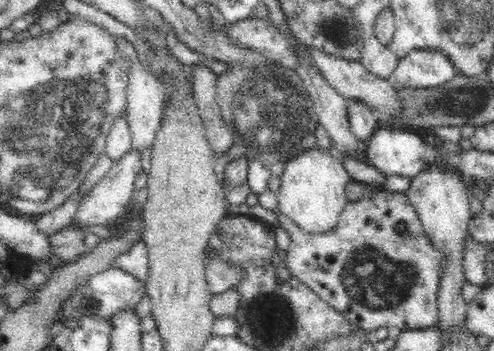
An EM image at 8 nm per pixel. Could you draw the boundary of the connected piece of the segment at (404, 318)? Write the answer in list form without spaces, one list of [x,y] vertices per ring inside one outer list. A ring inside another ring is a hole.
[[[379,191],[372,198],[349,201],[334,229],[325,232],[300,229],[279,208],[274,211],[290,243],[290,273],[306,281],[353,325],[369,333],[379,327],[397,327],[404,332],[433,326],[440,257],[432,249],[416,209],[404,193]]]

